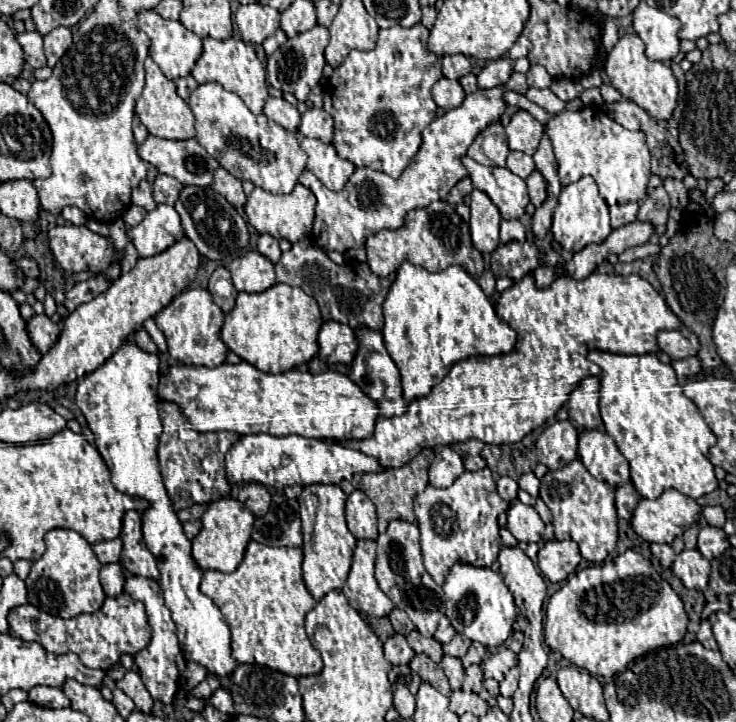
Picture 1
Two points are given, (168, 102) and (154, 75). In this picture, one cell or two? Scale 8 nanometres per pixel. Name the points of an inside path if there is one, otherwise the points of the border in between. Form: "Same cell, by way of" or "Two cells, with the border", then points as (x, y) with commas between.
Same cell, by way of (159, 90)

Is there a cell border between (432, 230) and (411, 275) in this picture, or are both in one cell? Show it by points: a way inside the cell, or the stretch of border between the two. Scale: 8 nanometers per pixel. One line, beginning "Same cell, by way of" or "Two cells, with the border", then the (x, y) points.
Two cells, with the border (395, 274), (398, 267), (404, 261), (425, 267), (428, 271), (433, 272), (443, 271), (446, 267), (456, 264), (464, 267), (468, 275), (477, 280)

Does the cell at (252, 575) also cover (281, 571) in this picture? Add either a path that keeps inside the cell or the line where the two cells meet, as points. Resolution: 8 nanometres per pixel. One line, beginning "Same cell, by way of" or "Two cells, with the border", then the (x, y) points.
Same cell, by way of (266, 573)

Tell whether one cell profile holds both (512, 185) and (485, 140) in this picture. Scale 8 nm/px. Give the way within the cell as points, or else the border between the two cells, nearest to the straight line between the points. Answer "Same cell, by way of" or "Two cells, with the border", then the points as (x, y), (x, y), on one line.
Two cells, with the border (467, 154), (468, 157), (471, 157), (472, 159), (474, 159), (474, 161), (477, 161), (482, 165), (500, 167), (505, 166)

